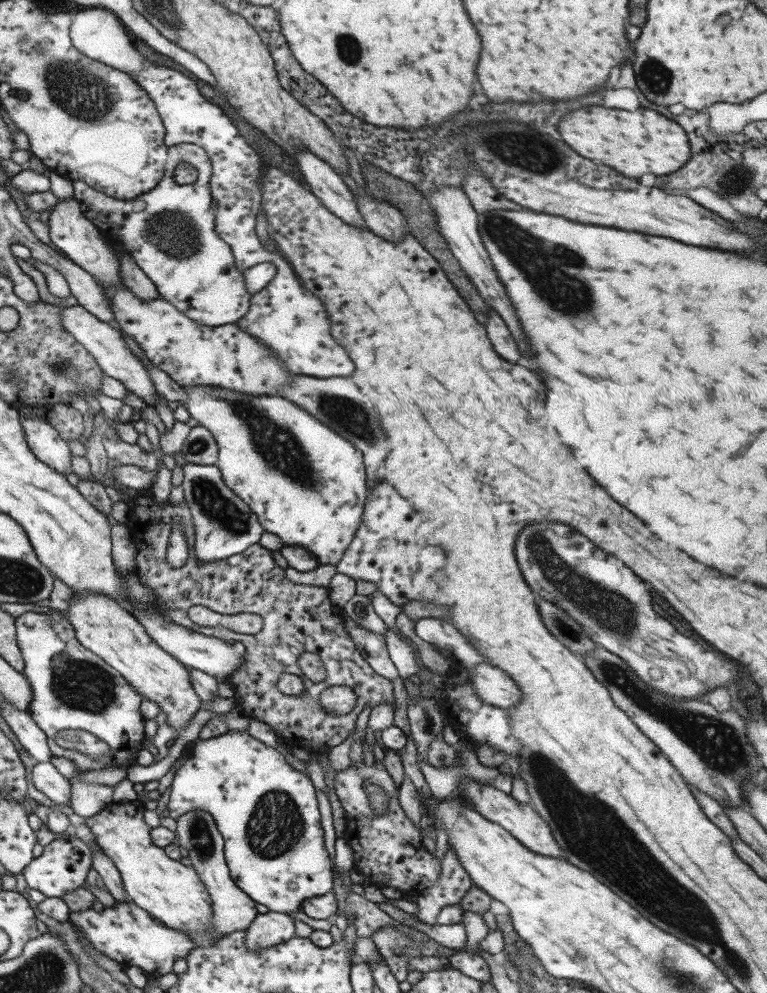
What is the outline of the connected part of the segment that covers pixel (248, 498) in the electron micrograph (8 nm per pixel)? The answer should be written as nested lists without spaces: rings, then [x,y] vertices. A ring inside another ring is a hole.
[[[193,386],[181,390],[187,394],[183,406],[187,408],[189,416],[197,420],[197,426],[205,426],[217,442],[219,454],[215,466],[219,468],[225,486],[245,502],[245,506],[257,516],[261,528],[279,536],[285,546],[299,546],[309,550],[319,566],[335,566],[355,538],[365,510],[369,484],[365,478],[367,472],[361,462],[361,452],[357,452],[329,426],[321,424],[309,412],[301,410],[297,404],[285,398],[255,398],[217,386]]]

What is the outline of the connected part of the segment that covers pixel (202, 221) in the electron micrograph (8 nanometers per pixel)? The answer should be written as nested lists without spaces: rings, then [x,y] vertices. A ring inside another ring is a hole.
[[[177,144],[167,148],[165,170],[157,186],[141,196],[135,196],[133,200],[115,200],[107,194],[93,190],[89,184],[81,180],[71,180],[71,184],[73,184],[73,200],[79,202],[83,216],[89,218],[99,228],[107,244],[127,252],[127,256],[137,264],[137,268],[147,276],[147,280],[155,284],[155,290],[163,302],[171,304],[177,312],[185,314],[193,322],[217,328],[223,324],[235,324],[241,316],[245,316],[245,312],[249,312],[251,296],[245,292],[243,272],[237,272],[233,266],[229,246],[221,242],[215,234],[215,208],[209,192],[211,190],[209,178],[211,178],[211,162],[205,150],[197,144]],[[179,162],[187,162],[195,168],[197,180],[193,184],[179,186],[173,182],[173,170]]]

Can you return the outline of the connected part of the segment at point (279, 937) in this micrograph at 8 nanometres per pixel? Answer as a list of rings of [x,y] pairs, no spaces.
[[[281,912],[257,914],[255,920],[249,924],[249,928],[245,930],[245,948],[255,952],[295,938],[293,922],[295,920],[291,920],[291,916]]]

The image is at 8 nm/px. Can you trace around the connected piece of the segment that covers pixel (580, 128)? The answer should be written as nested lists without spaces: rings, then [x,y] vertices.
[[[601,106],[577,108],[561,116],[557,132],[561,136],[561,142],[571,146],[579,156],[611,166],[623,176],[635,180],[639,180],[643,174],[673,174],[683,168],[683,164],[691,156],[685,130],[675,120],[647,108],[637,108],[633,112]]]

